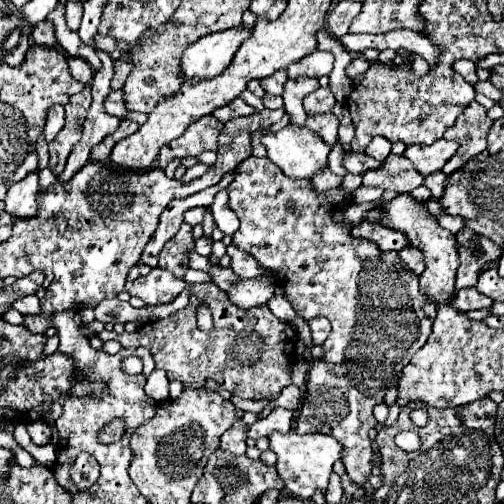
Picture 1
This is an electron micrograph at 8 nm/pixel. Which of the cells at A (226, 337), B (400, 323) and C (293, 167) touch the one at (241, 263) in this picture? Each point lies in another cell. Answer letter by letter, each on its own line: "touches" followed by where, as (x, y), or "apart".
A: apart
B: touches (254, 257)
C: apart

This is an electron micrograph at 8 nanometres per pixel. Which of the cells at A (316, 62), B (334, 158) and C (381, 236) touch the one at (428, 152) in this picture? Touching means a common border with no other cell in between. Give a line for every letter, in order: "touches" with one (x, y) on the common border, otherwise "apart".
A: apart
B: apart
C: apart

